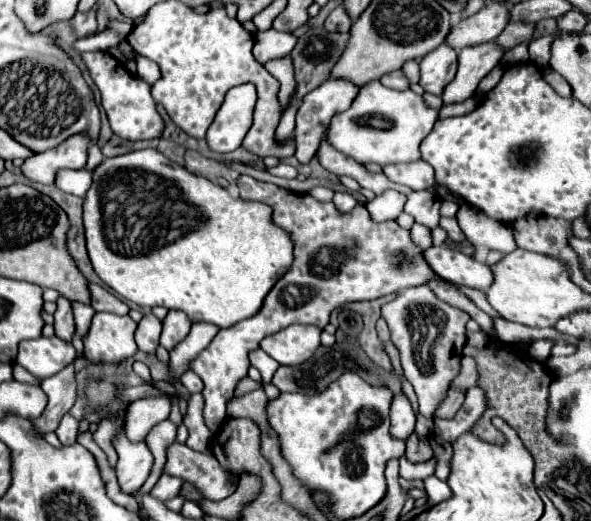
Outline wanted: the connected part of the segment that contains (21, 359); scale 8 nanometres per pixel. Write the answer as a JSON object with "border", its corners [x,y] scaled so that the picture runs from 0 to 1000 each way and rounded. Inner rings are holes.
{"border":[[[71,645],[61,653],[41,653],[34,660],[27,695],[61,726],[74,729],[81,722],[91,722],[115,699],[122,699],[129,687],[132,679],[122,656],[112,656],[98,645],[88,649]]]}

